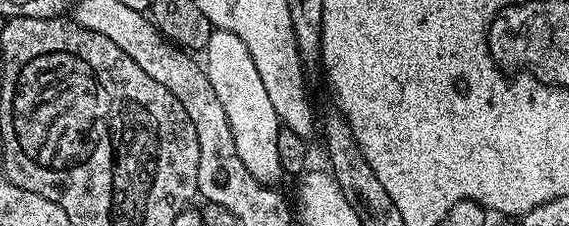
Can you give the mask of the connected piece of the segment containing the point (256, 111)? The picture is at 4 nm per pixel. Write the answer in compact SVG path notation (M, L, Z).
M215 29L212 30L203 56L208 79L233 132L237 154L257 181L263 185L276 186L276 182L285 175L277 148L277 135L281 126L279 116L262 84L261 75L257 72L257 65L249 55L249 49L233 32Z

